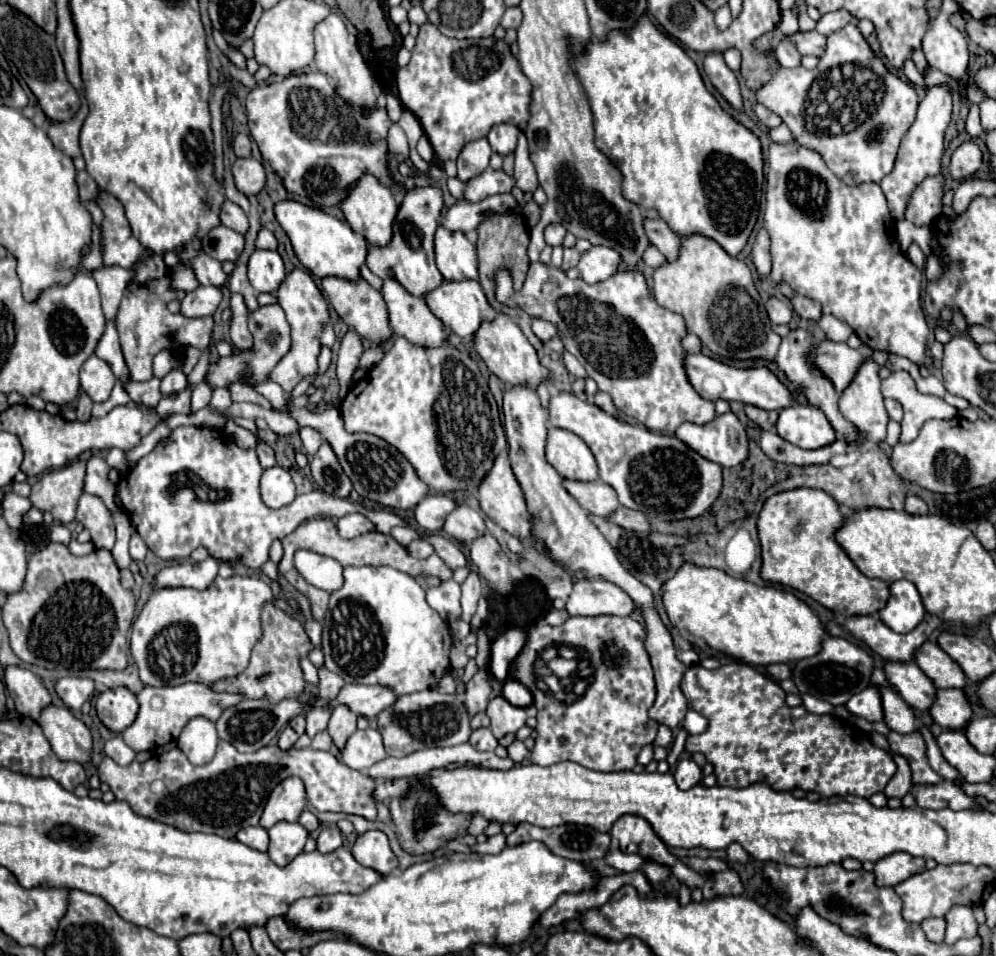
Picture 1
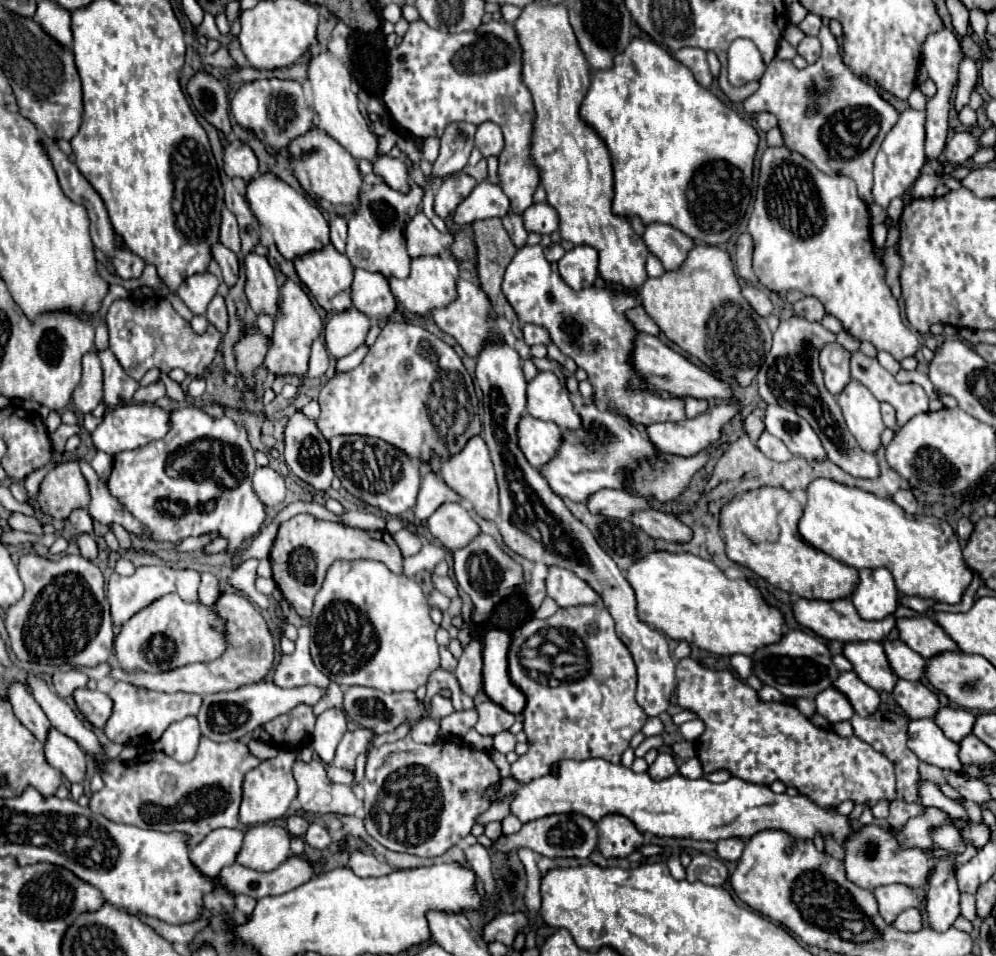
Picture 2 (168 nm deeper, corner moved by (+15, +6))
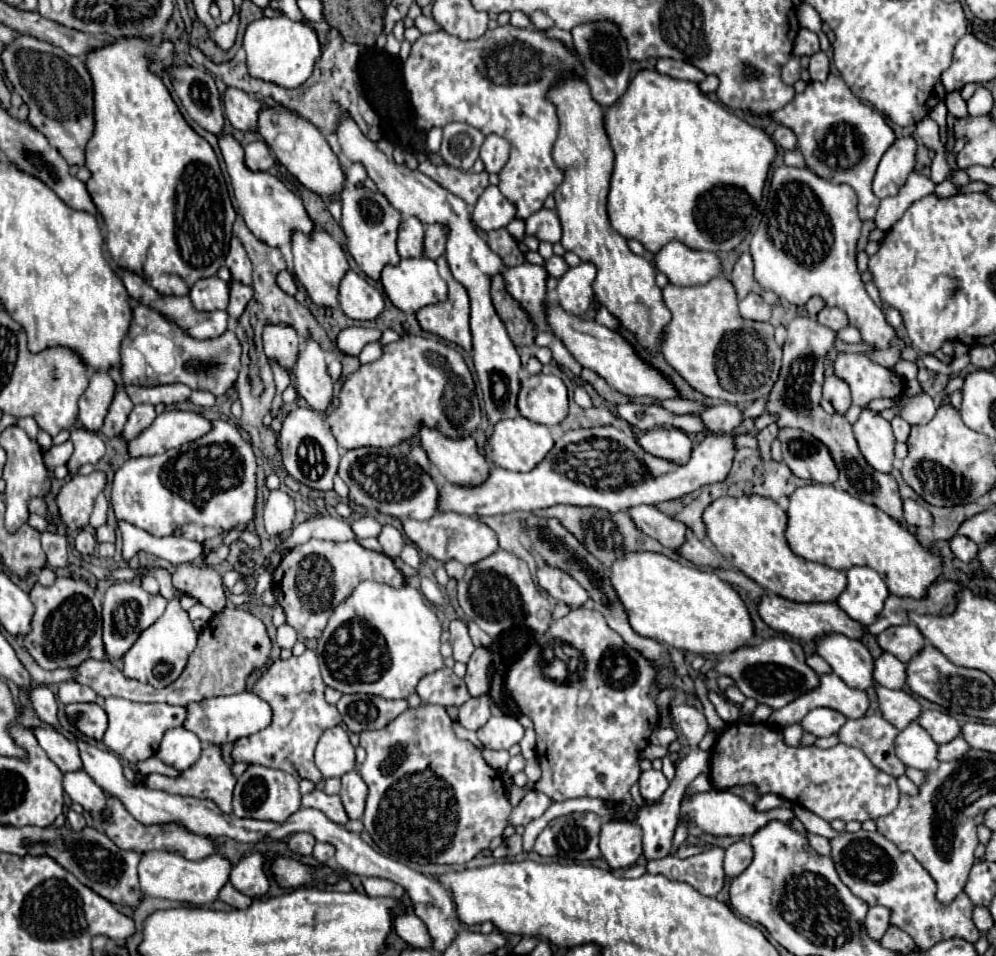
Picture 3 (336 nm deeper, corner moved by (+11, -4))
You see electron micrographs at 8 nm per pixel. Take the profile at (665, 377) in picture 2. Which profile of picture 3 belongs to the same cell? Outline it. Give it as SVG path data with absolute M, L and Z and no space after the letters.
M547 304L547 322L551 326L551 332L557 338L561 338L565 348L575 356L575 360L581 366L595 370L599 376L603 376L607 380L609 386L613 386L621 394L627 394L627 396L649 396L649 398L657 398L657 400L679 398L679 390L675 388L671 378L665 376L653 364L645 362L637 354L635 346L629 340L625 340L619 332L609 330L609 328L597 324L591 318L581 318L581 316L567 314L563 308L551 306L551 304Z

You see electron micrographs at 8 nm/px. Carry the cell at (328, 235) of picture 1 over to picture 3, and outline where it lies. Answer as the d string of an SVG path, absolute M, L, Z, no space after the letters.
M219 136L219 146L225 158L225 166L235 190L235 198L239 210L249 226L249 230L265 244L273 248L283 248L291 244L293 232L303 232L307 236L313 234L313 220L307 214L301 198L297 198L279 178L269 172L251 172L243 162L243 146L233 136Z

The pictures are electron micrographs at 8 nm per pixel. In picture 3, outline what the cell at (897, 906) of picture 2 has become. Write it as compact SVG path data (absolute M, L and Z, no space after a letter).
M885 906L869 908L867 918L865 918L865 928L869 930L869 934L873 934L873 938L881 940L889 926L891 926L891 910L889 908L885 908Z

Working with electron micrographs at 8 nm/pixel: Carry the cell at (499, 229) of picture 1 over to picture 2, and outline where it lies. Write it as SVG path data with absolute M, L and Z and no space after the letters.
M489 218L489 220L479 220L479 222L473 222L473 234L475 234L475 244L477 244L477 276L479 276L479 284L481 284L481 290L487 294L491 306L493 306L493 312L497 316L503 316L505 320L511 322L511 330L515 334L515 338L523 338L521 334L521 324L517 320L517 314L515 310L511 308L511 304L507 302L507 298L503 296L501 292L501 282L503 282L503 272L505 268L509 266L511 258L515 256L517 248L515 244L511 242L509 234L505 232L503 224L499 218Z

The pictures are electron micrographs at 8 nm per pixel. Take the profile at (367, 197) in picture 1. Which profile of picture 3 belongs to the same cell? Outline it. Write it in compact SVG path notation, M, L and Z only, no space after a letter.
M265 108L259 114L259 134L263 136L267 146L273 150L277 160L305 188L319 194L325 202L331 202L337 198L337 194L341 194L341 190L345 186L345 170L341 166L341 160L331 150L325 136L309 120L303 120L295 114L281 112L279 108Z

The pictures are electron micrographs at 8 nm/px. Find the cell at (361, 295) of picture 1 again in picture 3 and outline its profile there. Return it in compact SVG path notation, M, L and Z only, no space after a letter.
M315 230L313 236L305 236L295 232L291 238L293 248L293 272L297 282L307 290L309 298L323 308L337 308L339 306L339 284L349 270L347 256L339 242L335 242L327 232Z

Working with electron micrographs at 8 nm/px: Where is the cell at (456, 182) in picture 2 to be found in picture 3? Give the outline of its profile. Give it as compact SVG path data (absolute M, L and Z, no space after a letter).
M429 224L425 232L425 256L431 260L437 260L445 252L445 244L449 238L447 224Z

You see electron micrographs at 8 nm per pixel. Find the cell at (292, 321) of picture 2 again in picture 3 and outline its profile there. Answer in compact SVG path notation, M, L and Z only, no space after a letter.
M313 338L305 340L305 348L299 350L297 362L293 366L293 376L295 376L295 382L297 382L297 394L301 398L305 398L307 404L313 410L325 412L327 406L329 406L329 402L331 402L331 398L333 398L333 380L327 374L327 356L325 356L325 350L321 348L321 344L317 340L313 340Z

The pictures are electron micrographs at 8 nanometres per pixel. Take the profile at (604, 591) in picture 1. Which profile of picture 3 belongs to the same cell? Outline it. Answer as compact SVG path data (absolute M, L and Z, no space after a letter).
M543 566L537 570L537 580L539 586L549 592L549 596L561 604L567 604L569 608L581 608L589 600L589 594L579 586L579 582L563 570Z

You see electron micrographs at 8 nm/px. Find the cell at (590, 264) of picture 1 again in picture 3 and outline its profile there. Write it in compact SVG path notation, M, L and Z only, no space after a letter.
M581 262L575 268L569 268L561 278L557 287L548 292L548 301L557 304L569 314L585 314L589 304L593 302L593 284L595 266L591 262Z

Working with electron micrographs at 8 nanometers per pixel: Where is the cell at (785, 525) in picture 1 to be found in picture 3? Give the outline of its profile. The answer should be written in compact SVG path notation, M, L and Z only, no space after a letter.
M749 494L741 498L719 498L703 514L707 536L729 564L755 580L767 592L793 602L835 602L847 586L847 576L823 564L797 556L785 538L787 512L771 498Z

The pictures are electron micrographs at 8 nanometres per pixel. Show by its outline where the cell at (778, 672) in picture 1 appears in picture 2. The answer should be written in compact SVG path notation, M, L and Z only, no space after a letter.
M735 654L729 658L731 660L731 668L737 672L737 676L741 680L745 680L751 674L751 658L743 656L743 654Z

